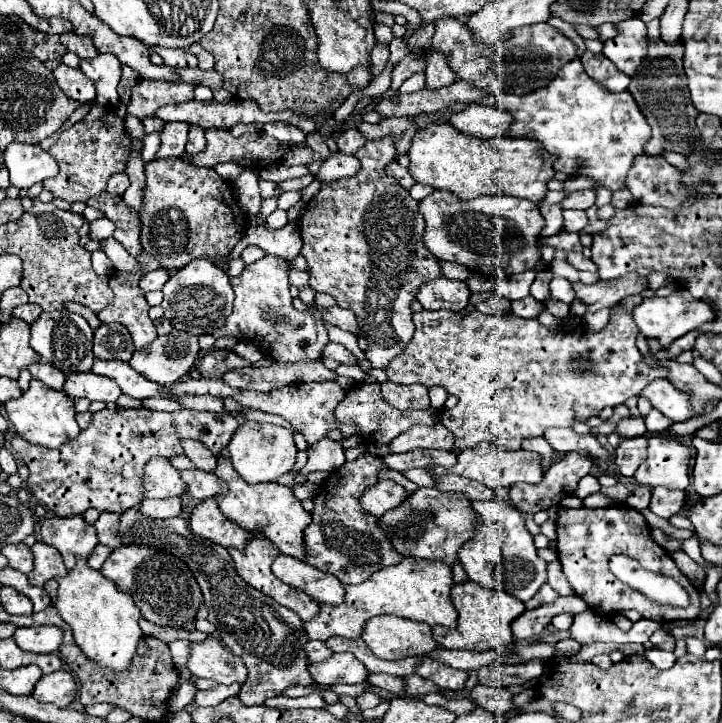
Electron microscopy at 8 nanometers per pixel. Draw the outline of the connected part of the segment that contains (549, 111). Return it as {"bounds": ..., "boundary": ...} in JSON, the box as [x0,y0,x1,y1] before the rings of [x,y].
{"bounds":[497,58,651,190],"boundary":[[[579,58],[563,66],[555,80],[543,90],[525,96],[499,96],[497,108],[511,112],[515,118],[511,136],[539,140],[543,148],[557,158],[553,164],[557,172],[593,178],[611,190],[627,188],[627,170],[637,156],[645,154],[643,146],[651,138],[651,128],[633,96],[629,92],[613,94],[603,84],[591,80]]]}

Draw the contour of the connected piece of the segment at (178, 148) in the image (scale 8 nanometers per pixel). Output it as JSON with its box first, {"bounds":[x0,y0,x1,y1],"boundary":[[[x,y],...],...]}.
{"bounds":[155,122,191,158],"boundary":[[[167,122],[161,130],[161,148],[155,158],[181,156],[185,152],[189,128],[191,128],[191,124],[187,124],[187,122]]]}

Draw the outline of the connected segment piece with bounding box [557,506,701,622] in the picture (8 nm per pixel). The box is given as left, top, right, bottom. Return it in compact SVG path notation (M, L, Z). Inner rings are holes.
M609 506L609 508L599 508L599 510L561 508L559 516L557 516L557 556L559 556L559 562L563 566L563 572L569 580L569 584L577 588L577 596L581 600L585 600L589 610L593 610L593 612L605 610L605 614L613 614L613 612L619 614L625 610L637 610L643 618L655 620L655 622L695 620L701 614L701 600L699 600L697 588L689 582L687 576L681 574L681 570L677 568L677 564L669 556L669 552L653 540L649 524L645 522L643 514L635 508L629 508L629 506ZM623 550L627 556L641 562L643 568L649 568L649 570L665 574L665 576L673 576L681 586L687 588L691 606L689 608L653 606L653 602L645 600L641 594L637 594L635 590L629 590L623 582L619 582L609 572L607 560L613 554L623 552Z

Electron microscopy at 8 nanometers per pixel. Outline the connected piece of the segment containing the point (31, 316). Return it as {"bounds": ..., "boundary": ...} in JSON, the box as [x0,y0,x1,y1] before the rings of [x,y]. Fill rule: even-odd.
{"bounds":[13,304,41,324],"boundary":[[[23,304],[23,306],[17,306],[13,310],[13,316],[21,318],[21,320],[25,320],[29,324],[33,324],[39,318],[39,314],[41,314],[41,308],[37,304]]]}

